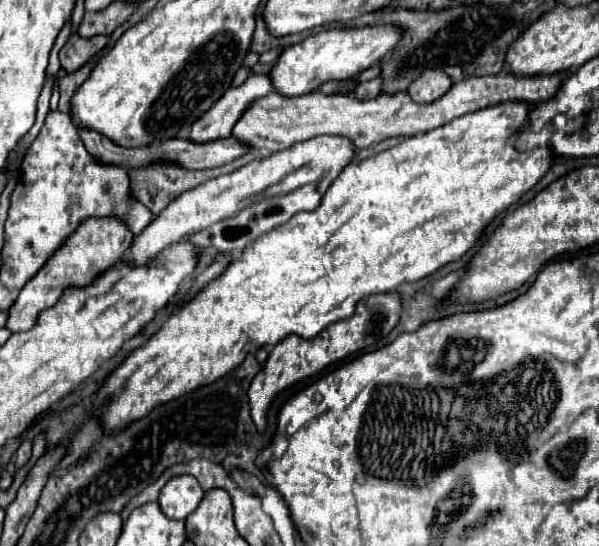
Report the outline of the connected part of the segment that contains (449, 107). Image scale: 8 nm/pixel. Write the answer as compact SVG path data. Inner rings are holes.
M499 73L487 79L465 79L463 83L451 85L451 89L429 105L417 105L411 101L407 93L403 95L381 95L371 101L355 101L351 95L323 95L319 91L303 97L283 97L279 93L269 93L257 101L253 101L239 121L233 127L233 137L241 143L247 143L253 149L267 149L271 153L289 149L291 145L299 141L309 141L319 135L339 135L347 137L353 147L369 147L373 143L379 143L387 137L399 137L399 135L419 135L427 133L431 129L437 129L455 117L493 107L505 101L523 101L523 103L535 103L535 101L549 101L553 99L555 91L561 87L567 73L551 75L551 77L523 77L517 79L509 73Z

